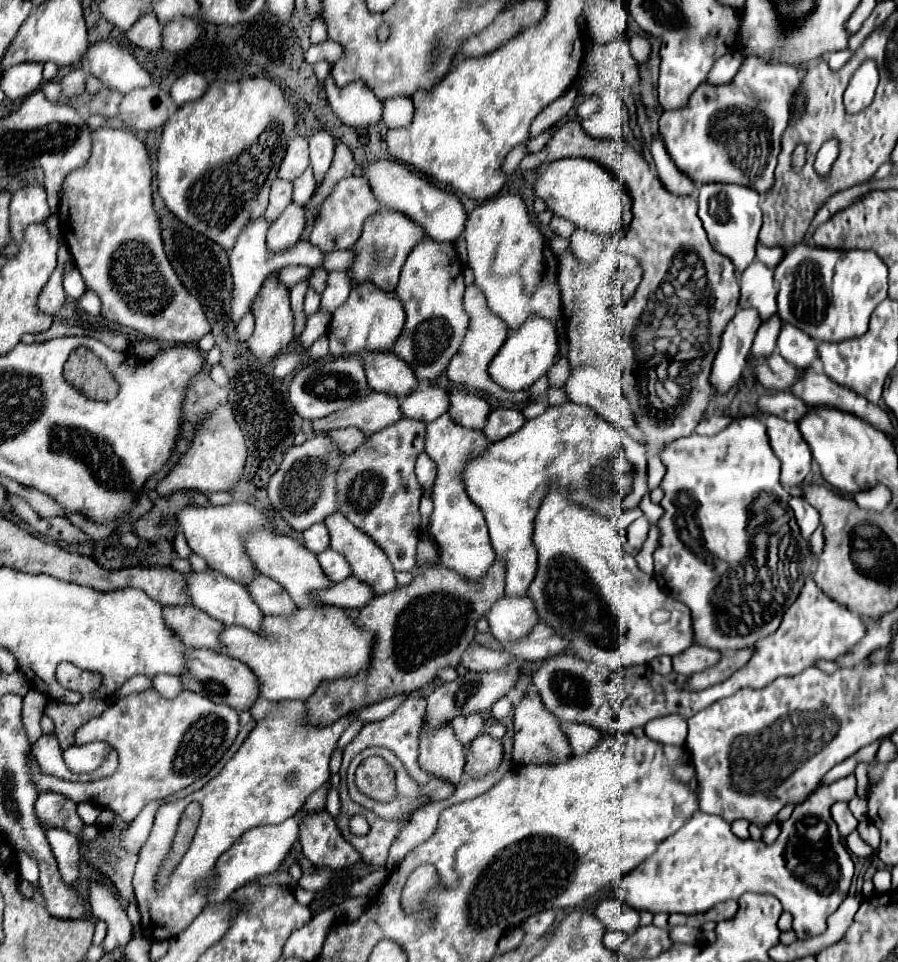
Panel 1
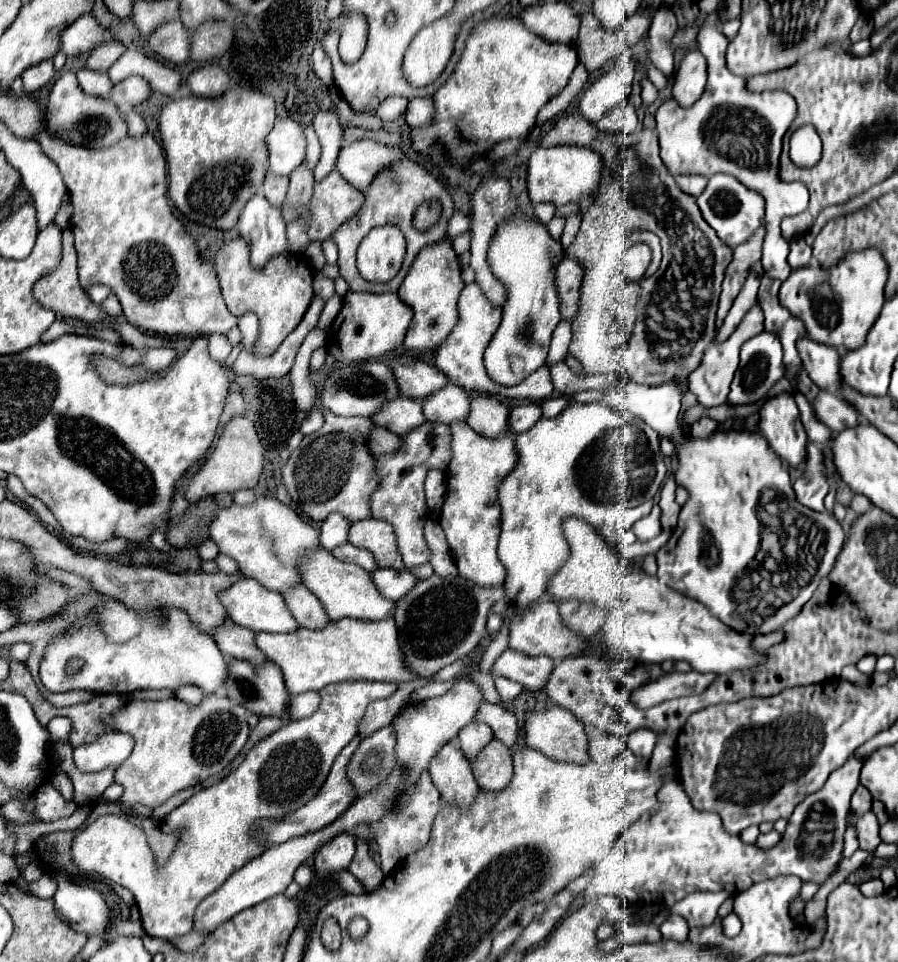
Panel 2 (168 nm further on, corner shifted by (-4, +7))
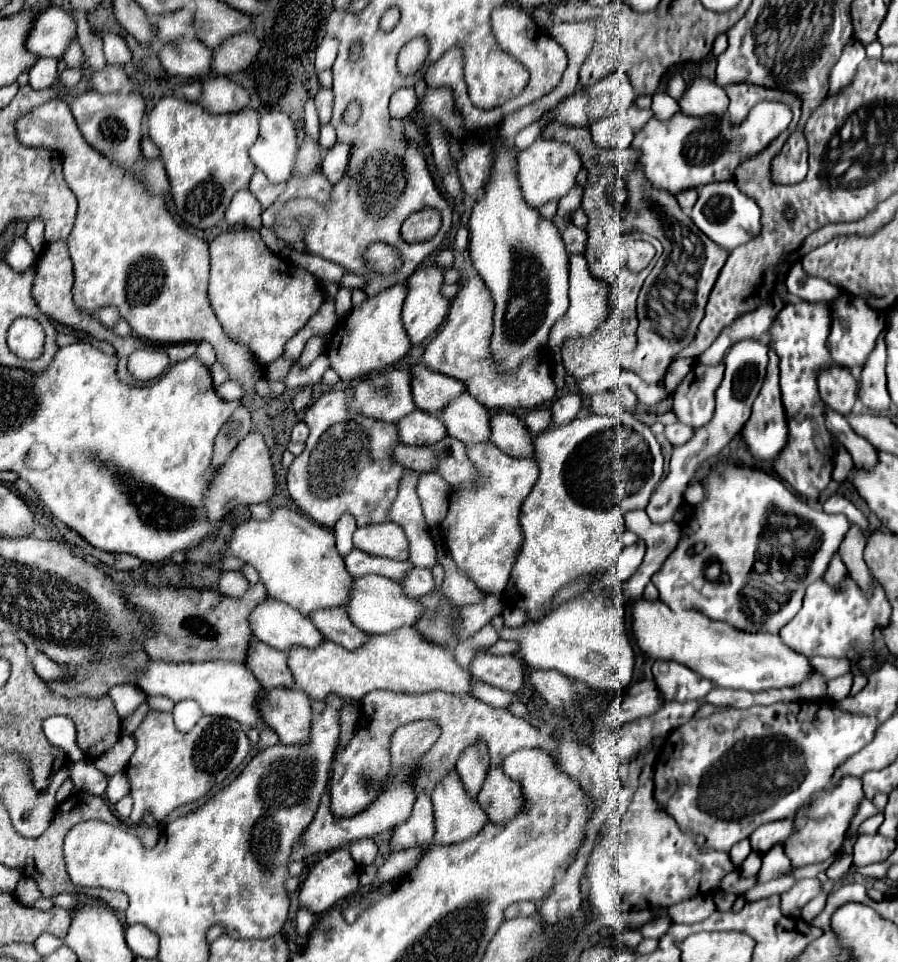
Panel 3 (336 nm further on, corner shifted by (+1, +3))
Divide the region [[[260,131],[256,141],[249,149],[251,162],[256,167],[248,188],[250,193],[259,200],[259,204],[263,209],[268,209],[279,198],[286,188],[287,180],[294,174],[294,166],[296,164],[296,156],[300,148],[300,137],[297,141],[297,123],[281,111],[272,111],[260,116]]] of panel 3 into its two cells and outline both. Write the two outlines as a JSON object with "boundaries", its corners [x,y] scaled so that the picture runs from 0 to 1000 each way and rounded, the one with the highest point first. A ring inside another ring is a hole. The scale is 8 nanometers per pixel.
{"boundaries":[[[[303,115],[290,121],[290,136],[285,147],[277,155],[280,168],[296,182],[297,186],[304,191],[318,190],[327,181],[327,173],[330,170],[330,162],[334,154],[334,142],[331,147],[331,128],[313,115]]],[[[284,177],[281,184],[278,184],[278,190],[276,192],[278,201],[288,208],[288,212],[293,217],[298,217],[301,213],[304,213],[307,207],[311,206],[315,199],[317,199],[318,190],[301,189],[296,182],[290,177]]]]}

